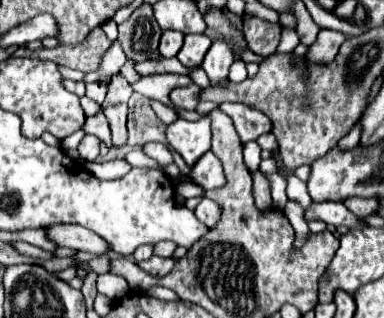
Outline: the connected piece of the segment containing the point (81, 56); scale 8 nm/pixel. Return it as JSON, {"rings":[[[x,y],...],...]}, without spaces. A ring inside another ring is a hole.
{"rings":[[[96,27],[78,45],[58,45],[54,49],[44,47],[44,49],[38,49],[38,51],[30,51],[30,49],[20,47],[16,51],[16,57],[50,59],[50,61],[56,61],[62,67],[70,67],[70,69],[78,69],[82,73],[88,73],[88,71],[98,69],[100,57],[104,55],[104,51],[108,47],[110,47],[110,41],[108,41],[106,33],[102,31],[102,27]]]}

